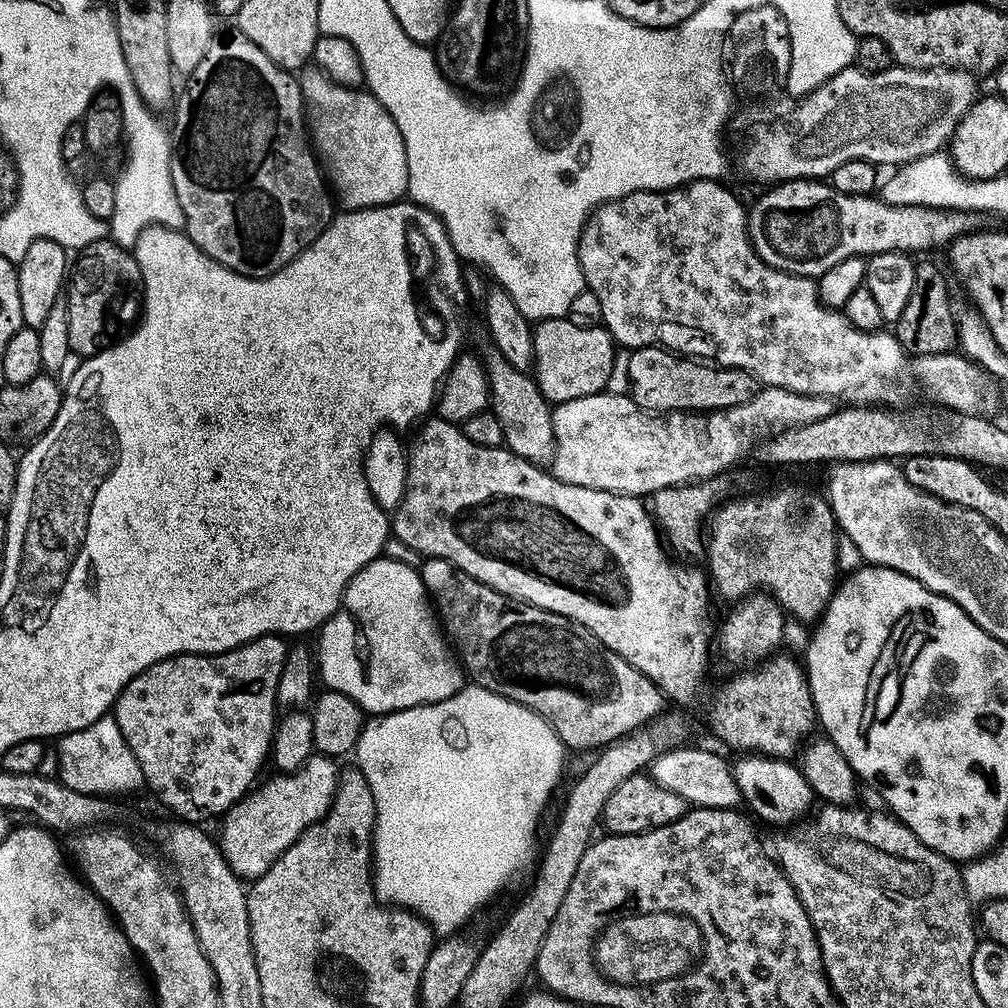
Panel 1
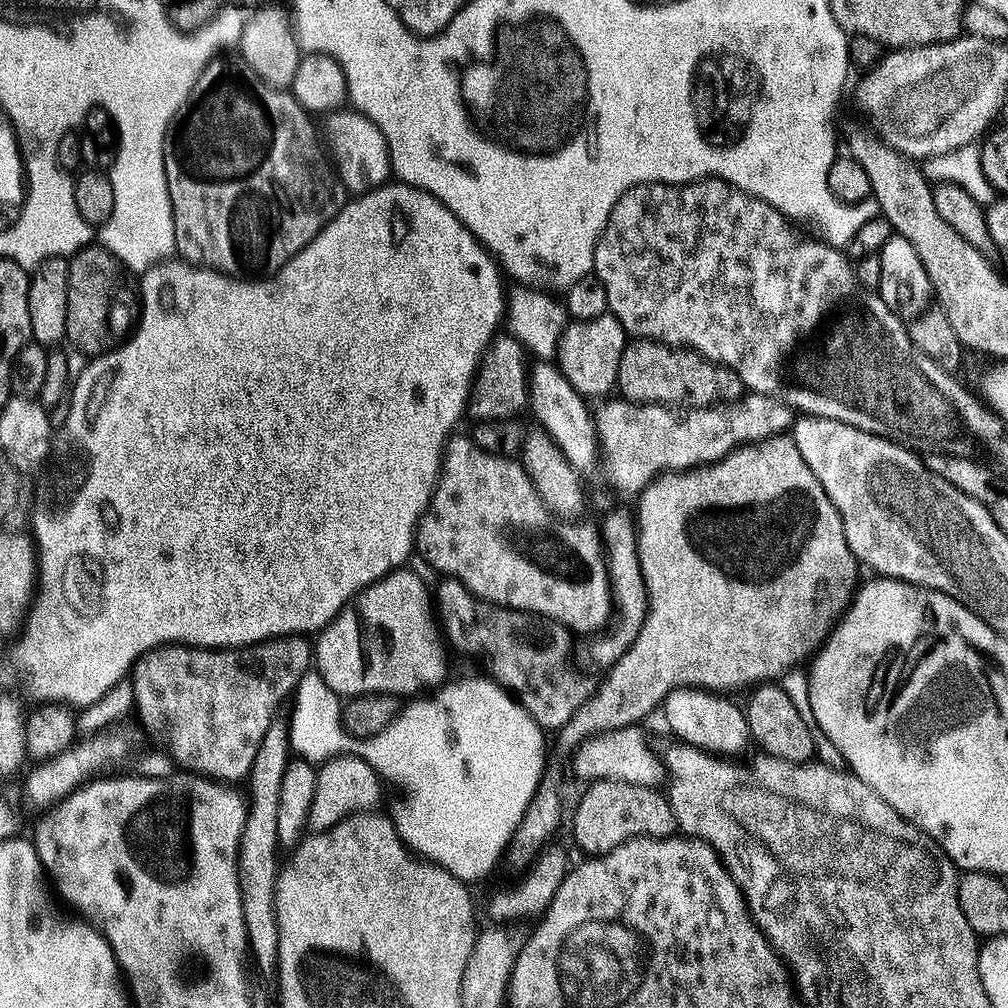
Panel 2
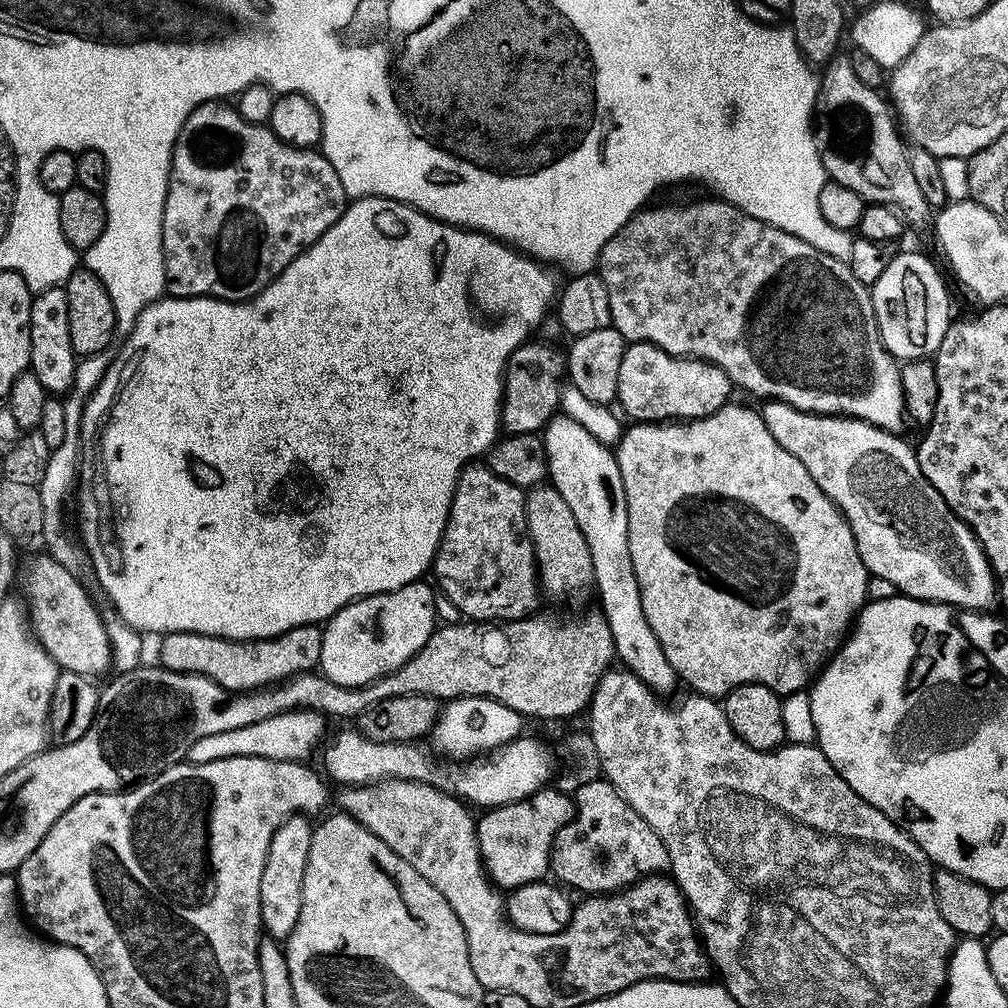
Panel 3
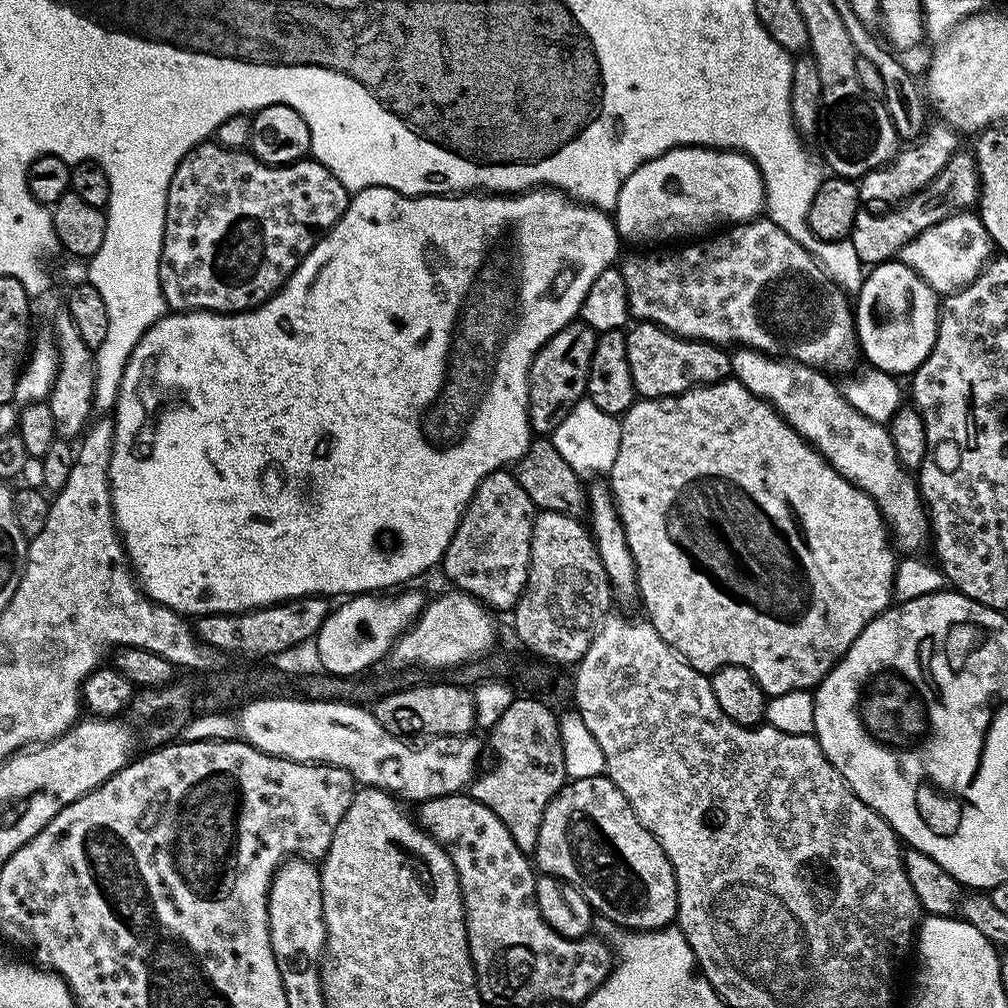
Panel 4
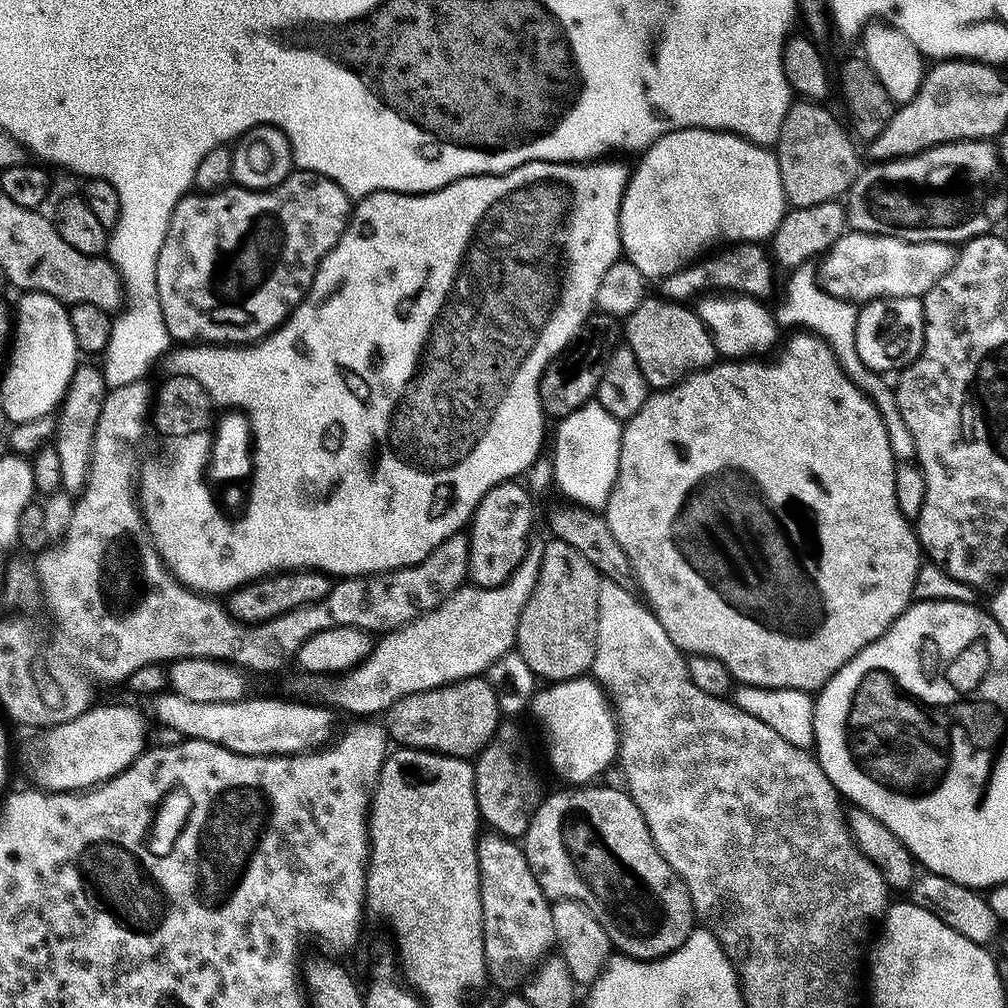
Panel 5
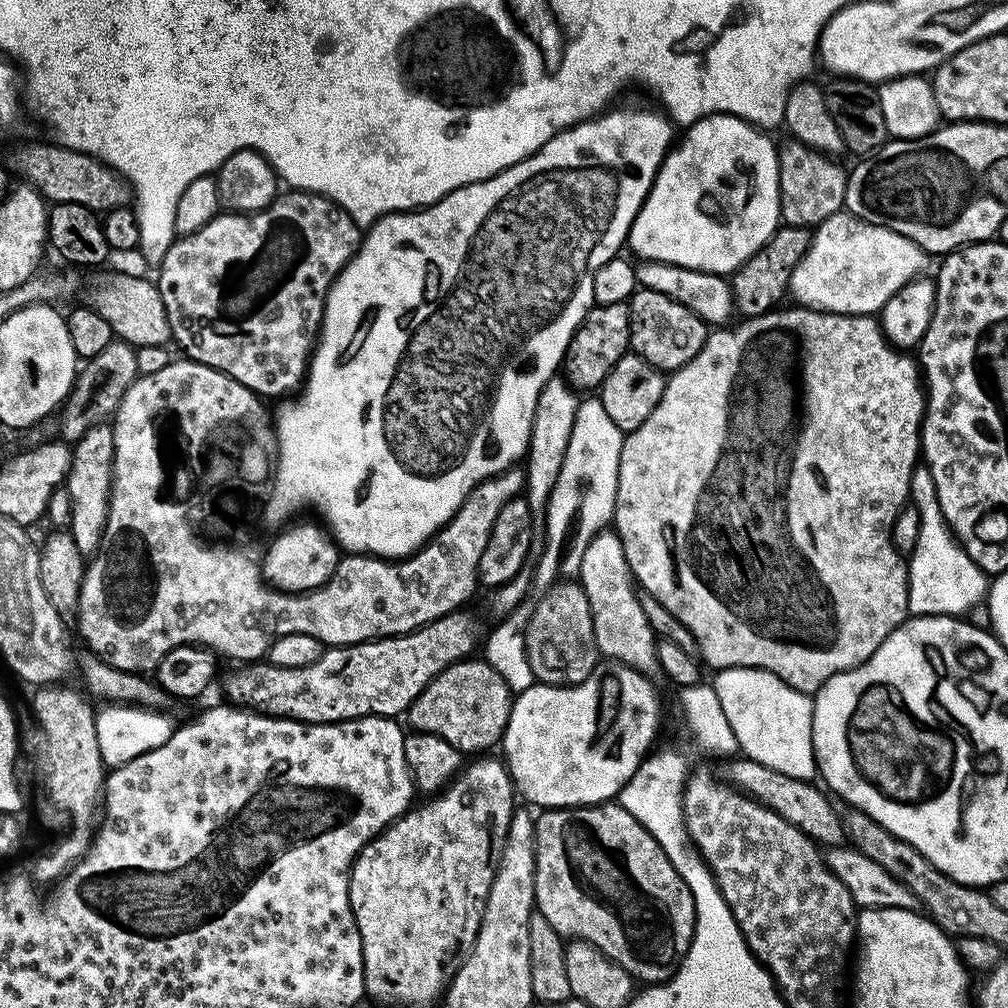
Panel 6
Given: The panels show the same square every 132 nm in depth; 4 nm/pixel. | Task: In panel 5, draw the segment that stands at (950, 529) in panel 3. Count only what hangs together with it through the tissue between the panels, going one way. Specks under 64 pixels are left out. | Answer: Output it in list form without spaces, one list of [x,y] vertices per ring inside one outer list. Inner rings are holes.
[[[705,294],[695,301],[694,311],[708,327],[708,333],[712,336],[717,353],[724,360],[747,360],[771,353],[781,339],[780,332],[776,329],[777,317],[773,309],[771,312],[764,304],[767,303],[753,296]],[[776,339],[778,339],[777,344]]]

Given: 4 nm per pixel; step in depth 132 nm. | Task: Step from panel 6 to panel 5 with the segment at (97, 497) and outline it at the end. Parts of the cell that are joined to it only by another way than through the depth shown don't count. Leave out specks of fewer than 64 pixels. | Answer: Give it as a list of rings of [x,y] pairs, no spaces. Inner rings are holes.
[[[77,363],[70,378],[69,386],[65,390],[64,399],[60,401],[58,415],[56,416],[56,434],[54,437],[54,446],[58,450],[58,459],[62,469],[61,489],[66,492],[78,494],[84,488],[86,474],[90,470],[90,458],[92,457],[92,447],[94,446],[94,426],[98,426],[98,414],[102,414],[102,402],[108,395],[108,383],[104,380],[103,371],[92,364]]]

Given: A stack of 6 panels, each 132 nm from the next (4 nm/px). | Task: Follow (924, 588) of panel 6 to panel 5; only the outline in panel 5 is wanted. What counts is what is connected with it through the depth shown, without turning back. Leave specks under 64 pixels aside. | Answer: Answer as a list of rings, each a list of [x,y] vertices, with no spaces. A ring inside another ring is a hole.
[[[811,263],[801,264],[795,276],[797,286],[804,289],[793,300],[786,301],[781,306],[780,312],[778,308],[779,319],[781,321],[793,320],[794,323],[800,324],[796,326],[799,326],[801,329],[815,330],[817,333],[823,335],[824,339],[832,345],[832,351],[835,352],[836,359],[844,367],[844,373],[851,380],[855,380],[856,385],[876,403],[876,409],[882,414],[884,425],[890,434],[890,450],[896,455],[897,461],[915,461],[916,447],[914,446],[914,437],[910,434],[910,430],[906,430],[906,422],[902,422],[902,414],[898,410],[898,402],[896,401],[893,385],[889,381],[887,384],[884,381],[887,379],[881,373],[872,371],[872,369],[864,365],[862,358],[858,358],[858,354],[856,353],[855,315],[849,314],[845,320],[840,320],[836,324],[836,319],[840,316],[840,308],[842,308],[841,301],[837,300],[834,296],[828,295],[823,288],[814,283],[814,268]]]

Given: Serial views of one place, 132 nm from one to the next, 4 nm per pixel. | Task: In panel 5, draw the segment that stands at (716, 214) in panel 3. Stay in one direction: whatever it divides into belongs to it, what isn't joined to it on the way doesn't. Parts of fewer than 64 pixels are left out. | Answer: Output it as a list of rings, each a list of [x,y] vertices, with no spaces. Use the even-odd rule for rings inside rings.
[[[745,242],[729,247],[727,250],[717,251],[706,258],[697,259],[687,267],[665,276],[659,281],[659,295],[677,302],[688,302],[705,294],[739,294],[755,298],[768,298],[772,292],[773,261],[769,253],[764,252],[759,243]]]

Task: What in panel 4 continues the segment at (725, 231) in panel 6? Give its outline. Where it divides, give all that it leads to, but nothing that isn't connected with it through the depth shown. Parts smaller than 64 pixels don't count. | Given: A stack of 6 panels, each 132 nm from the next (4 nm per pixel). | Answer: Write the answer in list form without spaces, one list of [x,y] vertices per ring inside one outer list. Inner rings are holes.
[[[676,147],[640,164],[638,170],[634,170],[634,173],[626,178],[626,182],[619,190],[618,202],[612,210],[612,216],[617,235],[625,241],[668,240],[664,242],[672,242],[675,241],[672,239],[679,235],[690,238],[693,237],[690,235],[712,228],[715,224],[731,226],[755,220],[765,211],[765,208],[764,179],[758,166],[750,157],[729,149]]]

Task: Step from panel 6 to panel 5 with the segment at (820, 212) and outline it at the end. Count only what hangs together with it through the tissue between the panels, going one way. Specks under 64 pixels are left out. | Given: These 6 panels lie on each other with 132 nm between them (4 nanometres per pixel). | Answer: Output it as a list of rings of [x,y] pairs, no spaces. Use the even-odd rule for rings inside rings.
[[[793,99],[786,110],[786,118],[782,118],[782,130],[778,130],[774,155],[782,174],[785,198],[794,208],[840,200],[862,171],[857,145],[849,129],[847,132],[836,121],[835,114],[824,107],[828,106],[815,100]]]

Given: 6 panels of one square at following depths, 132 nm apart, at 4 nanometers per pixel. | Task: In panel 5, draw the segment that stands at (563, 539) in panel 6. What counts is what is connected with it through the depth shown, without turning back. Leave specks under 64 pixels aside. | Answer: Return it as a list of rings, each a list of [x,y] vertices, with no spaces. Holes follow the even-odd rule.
[[[595,402],[582,405],[555,425],[556,445],[550,452],[555,487],[573,505],[589,510],[603,509],[612,493],[620,461],[621,421]]]

